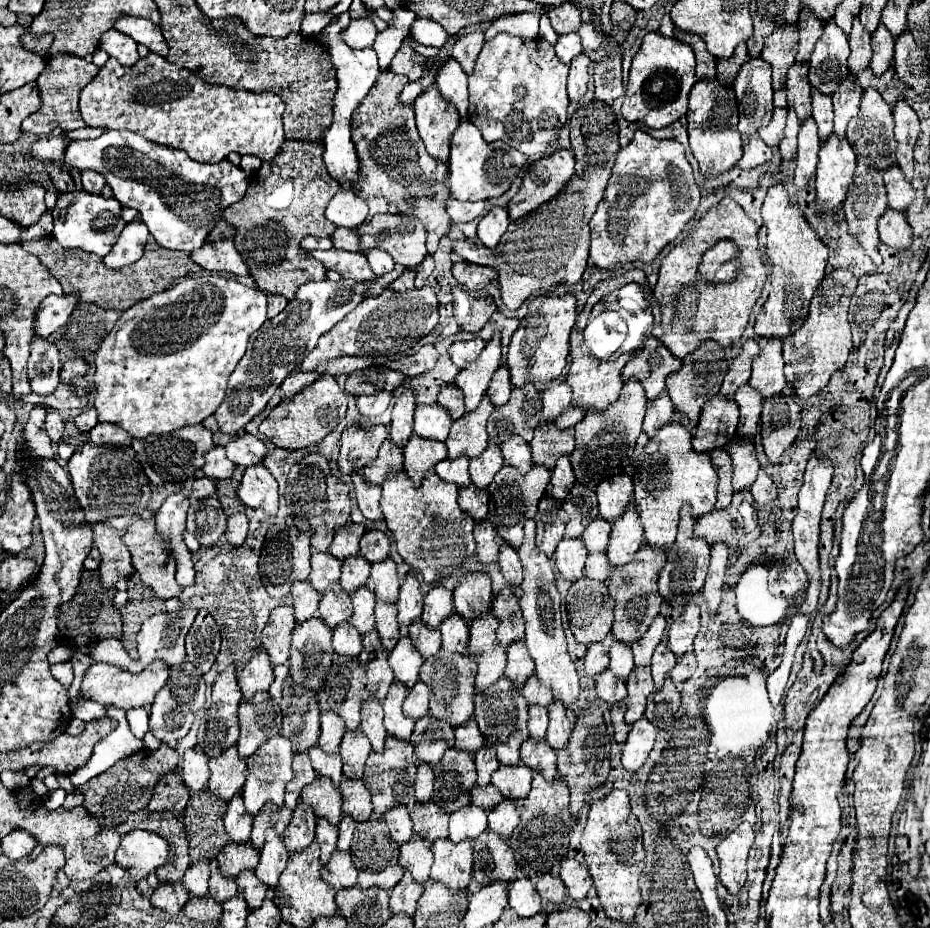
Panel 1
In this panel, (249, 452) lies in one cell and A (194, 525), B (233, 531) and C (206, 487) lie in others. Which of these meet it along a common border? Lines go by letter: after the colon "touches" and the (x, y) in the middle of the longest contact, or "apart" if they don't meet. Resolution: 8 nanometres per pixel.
A: apart
B: apart
C: apart

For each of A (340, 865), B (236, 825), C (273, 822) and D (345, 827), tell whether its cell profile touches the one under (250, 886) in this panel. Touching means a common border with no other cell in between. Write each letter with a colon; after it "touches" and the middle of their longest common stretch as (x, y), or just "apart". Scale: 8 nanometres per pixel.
A: apart
B: apart
C: apart
D: apart

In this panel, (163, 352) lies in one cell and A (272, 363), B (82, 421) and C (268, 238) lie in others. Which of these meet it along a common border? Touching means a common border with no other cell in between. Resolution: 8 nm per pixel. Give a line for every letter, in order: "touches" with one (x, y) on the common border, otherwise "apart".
A: touches (236, 366)
B: touches (96, 411)
C: touches (261, 289)

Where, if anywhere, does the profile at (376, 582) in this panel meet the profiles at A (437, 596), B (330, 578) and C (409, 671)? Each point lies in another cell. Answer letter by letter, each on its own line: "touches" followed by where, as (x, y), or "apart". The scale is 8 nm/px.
A: apart
B: apart
C: apart

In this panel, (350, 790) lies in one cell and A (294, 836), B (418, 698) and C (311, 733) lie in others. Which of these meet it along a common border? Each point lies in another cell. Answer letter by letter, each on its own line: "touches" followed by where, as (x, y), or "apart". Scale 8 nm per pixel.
A: apart
B: apart
C: apart

